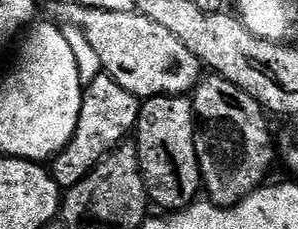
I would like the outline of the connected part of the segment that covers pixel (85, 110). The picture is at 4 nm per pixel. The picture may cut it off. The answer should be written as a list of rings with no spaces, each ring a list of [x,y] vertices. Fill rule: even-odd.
[[[106,74],[98,76],[83,90],[80,119],[74,137],[50,165],[53,179],[62,190],[71,189],[84,178],[127,137],[122,133],[122,90],[118,83],[110,85],[112,79]],[[118,89],[118,93],[114,93]]]

